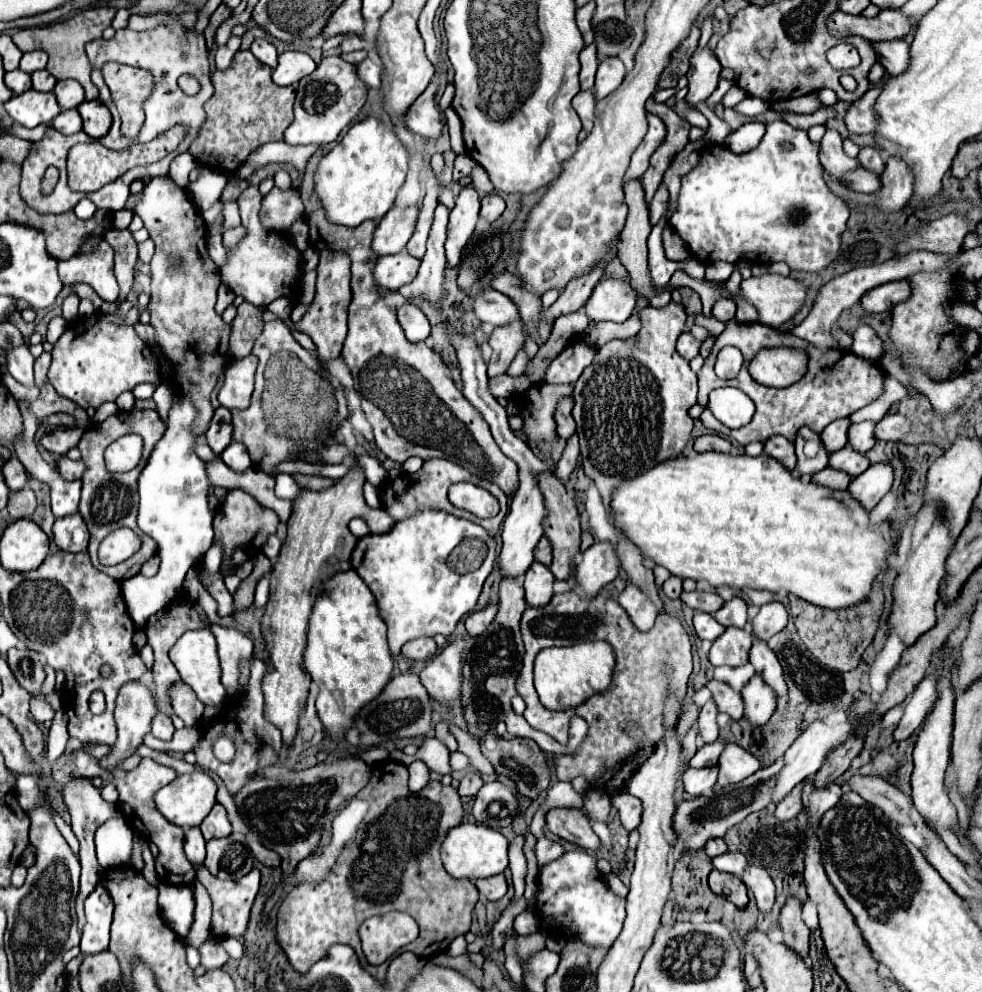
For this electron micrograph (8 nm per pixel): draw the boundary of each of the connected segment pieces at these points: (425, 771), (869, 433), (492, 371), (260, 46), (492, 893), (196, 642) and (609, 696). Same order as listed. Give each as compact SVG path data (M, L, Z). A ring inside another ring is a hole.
M411 762L409 764L409 790L411 792L419 792L423 790L423 786L427 786L429 782L429 768L425 762Z
M867 420L867 422L859 422L859 424L851 424L849 428L849 444L859 450L861 454L865 454L867 450L871 450L877 442L875 438L875 422Z
M511 322L509 326L501 326L495 328L491 338L489 338L489 346L491 346L491 358L487 364L487 376L495 378L507 372L509 364L513 362L515 354L519 352L519 348L525 342L525 334L523 334L523 324L521 322Z
M255 40L251 44L251 52L255 54L257 60L261 60L263 64L267 64L269 68L275 68L277 66L277 50L267 40Z
M497 874L491 878L479 878L475 880L475 886L487 900L501 900L507 892L507 882L503 874Z
M209 628L185 632L175 642L175 646L171 648L169 658L175 664L177 672L181 674L181 680L191 686L191 690L197 694L197 698L205 706L219 706L219 704L223 704L223 700L227 696L227 690L225 690L225 686L221 683L221 668L217 654L216 640Z
M571 590L571 592L555 594L547 606L527 608L523 612L523 618L521 618L521 634L523 634L523 642L525 642L525 658L523 658L523 668L521 668L521 674L519 674L519 680L517 680L517 692L519 692L519 696L523 696L523 700L527 704L525 714L523 714L525 720L535 730L541 730L541 732L549 734L555 740L567 740L567 736L569 736L569 722L571 722L573 716L581 716L589 724L589 734L587 734L583 746L579 748L577 756L561 756L561 758L557 758L559 766L555 766L555 774L557 774L559 780L571 782L577 776L585 776L591 784L597 786L599 778L609 770L609 766L627 760L629 756L633 756L643 746L637 738L627 734L627 726L631 722L635 722L641 728L641 732L645 736L645 742L649 746L657 746L657 742L665 734L665 724L663 724L665 700L669 696L673 696L681 706L685 706L685 694L687 694L687 686L689 686L689 676L693 672L691 640L689 640L685 628L681 626L681 622L675 616L671 616L671 614L659 614L659 618L655 620L655 626L649 632L641 632L641 630L635 628L635 624L631 622L627 612L619 606L619 602L615 602L611 598L605 598L601 594L587 598L587 596L579 596L577 592ZM583 640L585 642L605 640L605 642L609 642L613 646L615 658L617 658L613 684L611 684L611 688L607 692L601 692L601 694L589 698L587 702L583 702L577 708L569 708L569 710L563 710L563 712L551 712L539 702L537 690L533 686L533 660L535 660L535 656L537 656L537 652L541 648L547 648L547 646L571 646L571 644L579 644Z

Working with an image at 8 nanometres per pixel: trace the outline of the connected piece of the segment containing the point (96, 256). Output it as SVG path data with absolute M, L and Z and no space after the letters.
M101 240L91 254L77 254L67 262L59 262L59 278L63 284L89 284L99 298L115 302L119 298L119 284L113 274L115 252L107 240Z

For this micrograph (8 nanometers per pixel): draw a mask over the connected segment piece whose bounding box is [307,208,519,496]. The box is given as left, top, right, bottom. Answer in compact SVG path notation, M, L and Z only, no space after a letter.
M317 208L307 216L307 224L311 226L311 242L315 242L317 228L329 248L349 250L351 256L353 300L349 306L349 334L341 358L353 374L355 390L361 396L361 408L373 426L379 450L399 464L413 456L423 460L451 460L471 474L495 482L507 496L513 496L519 486L517 464L499 450L479 410L457 390L443 358L425 342L413 344L405 338L395 312L385 302L387 290L379 288L373 278L379 254L371 248L371 240L377 222L347 228L329 222L325 210Z

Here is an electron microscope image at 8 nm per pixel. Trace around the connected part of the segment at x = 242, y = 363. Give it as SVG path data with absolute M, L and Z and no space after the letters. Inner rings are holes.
M253 354L233 360L225 370L225 384L219 390L221 406L235 410L235 408L249 408L251 394L253 394L253 374L257 368L257 358Z

